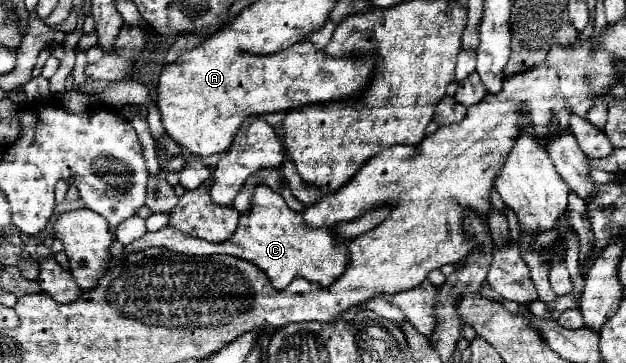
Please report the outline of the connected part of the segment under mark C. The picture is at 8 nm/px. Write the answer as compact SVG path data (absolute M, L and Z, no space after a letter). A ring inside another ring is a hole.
M264 184L254 188L252 206L240 214L240 226L234 236L224 244L204 244L204 254L228 254L248 260L262 268L272 286L278 290L288 286L296 276L328 286L344 272L348 264L346 244L338 244L336 238L332 238L332 234L324 228L308 228L302 214L290 210L284 198Z

